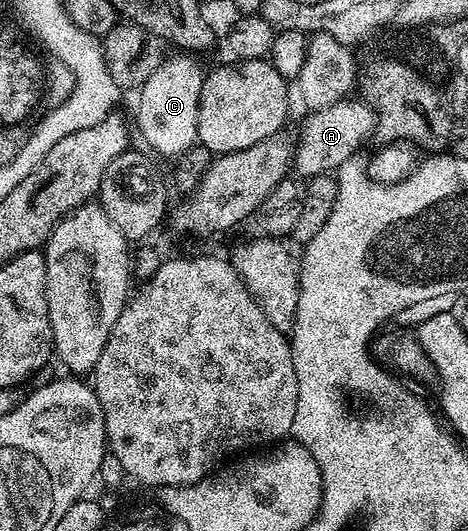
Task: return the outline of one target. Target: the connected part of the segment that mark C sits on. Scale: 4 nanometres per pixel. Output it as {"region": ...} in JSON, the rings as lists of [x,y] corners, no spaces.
{"region":[[[175,54],[168,55],[157,70],[141,88],[138,89],[139,95],[139,132],[143,135],[143,140],[148,144],[148,149],[156,148],[163,156],[182,157],[191,148],[196,146],[199,139],[197,130],[197,114],[199,113],[199,99],[201,98],[201,86],[205,75],[204,69],[199,69],[199,64],[192,55]]]}

